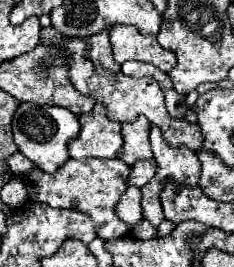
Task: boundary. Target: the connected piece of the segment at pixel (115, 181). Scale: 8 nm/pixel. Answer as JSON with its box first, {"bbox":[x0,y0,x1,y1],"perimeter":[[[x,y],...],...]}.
{"bbox":[26,159,130,241],"perimeter":[[[70,159],[52,175],[40,169],[36,169],[34,173],[28,173],[26,189],[30,193],[28,197],[36,203],[48,203],[50,207],[56,207],[56,209],[74,207],[76,211],[90,215],[96,225],[96,235],[102,241],[112,241],[130,233],[130,227],[124,225],[124,221],[120,221],[114,211],[120,197],[128,189],[128,177],[130,177],[130,167],[120,159],[92,159],[90,163]]]}

